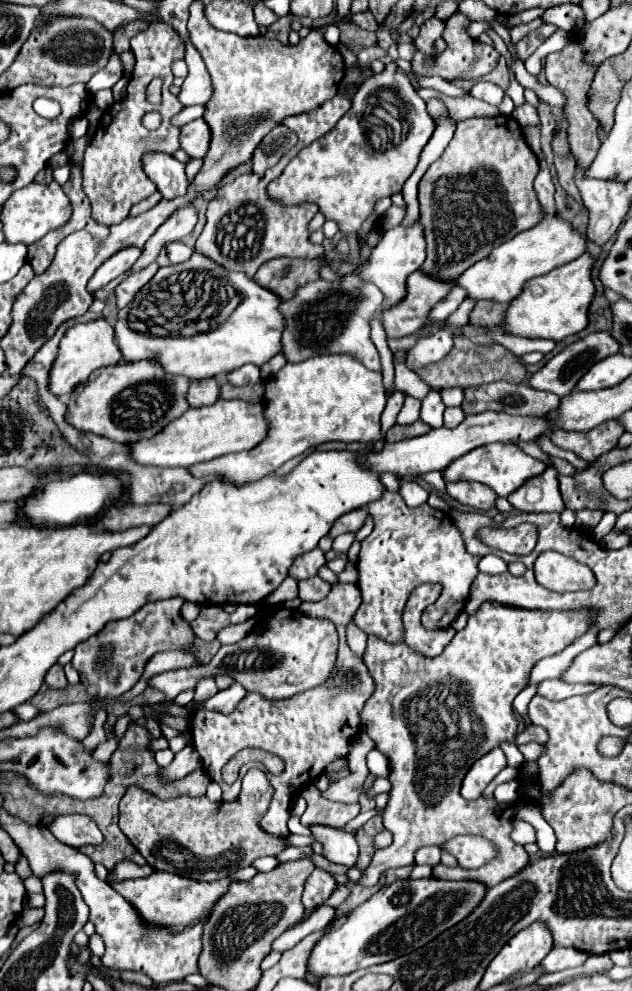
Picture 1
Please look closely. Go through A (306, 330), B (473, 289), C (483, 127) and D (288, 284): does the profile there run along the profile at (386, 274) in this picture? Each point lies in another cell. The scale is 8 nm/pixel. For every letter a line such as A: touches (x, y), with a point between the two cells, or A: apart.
A: touches (374, 285)
B: apart
C: touches (425, 243)
D: apart

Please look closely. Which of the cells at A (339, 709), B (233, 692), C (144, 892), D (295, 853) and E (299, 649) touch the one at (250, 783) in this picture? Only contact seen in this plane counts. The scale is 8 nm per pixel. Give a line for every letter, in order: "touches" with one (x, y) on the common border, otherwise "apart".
A: touches (269, 803)
B: apart
C: touches (189, 877)
D: touches (282, 850)
E: apart

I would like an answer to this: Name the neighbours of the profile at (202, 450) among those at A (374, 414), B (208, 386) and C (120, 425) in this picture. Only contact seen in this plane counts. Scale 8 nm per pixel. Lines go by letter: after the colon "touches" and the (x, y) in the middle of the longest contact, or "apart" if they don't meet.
A: touches (242, 450)
B: touches (206, 405)
C: touches (160, 430)

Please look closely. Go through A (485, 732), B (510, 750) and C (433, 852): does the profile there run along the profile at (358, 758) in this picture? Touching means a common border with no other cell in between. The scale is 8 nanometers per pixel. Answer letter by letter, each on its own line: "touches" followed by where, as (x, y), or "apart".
A: touches (370, 737)
B: apart
C: apart

